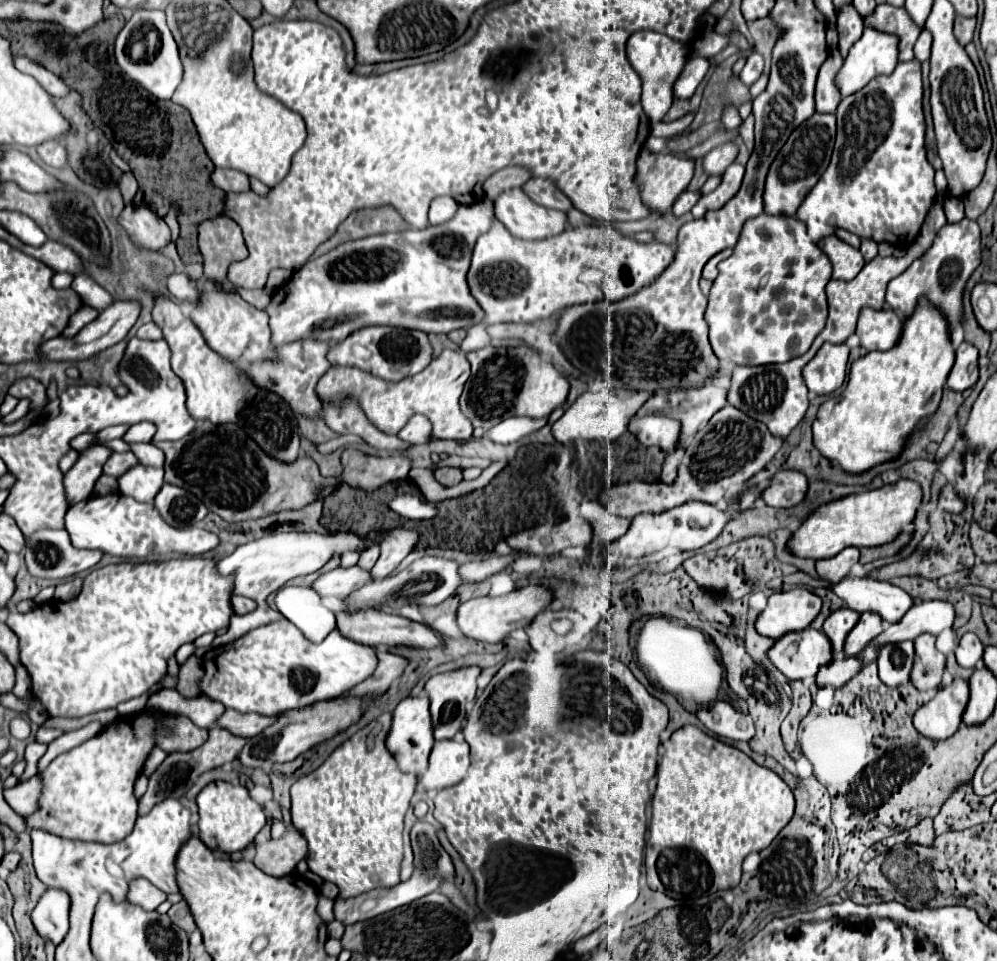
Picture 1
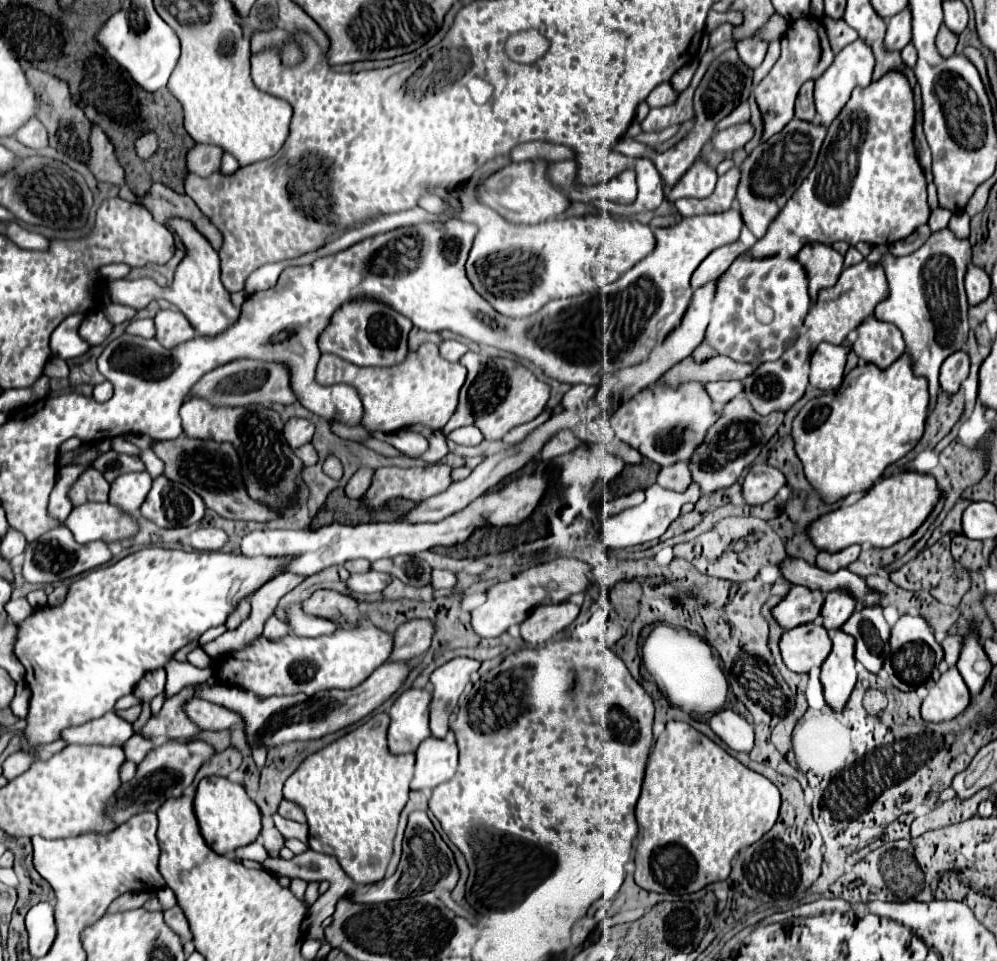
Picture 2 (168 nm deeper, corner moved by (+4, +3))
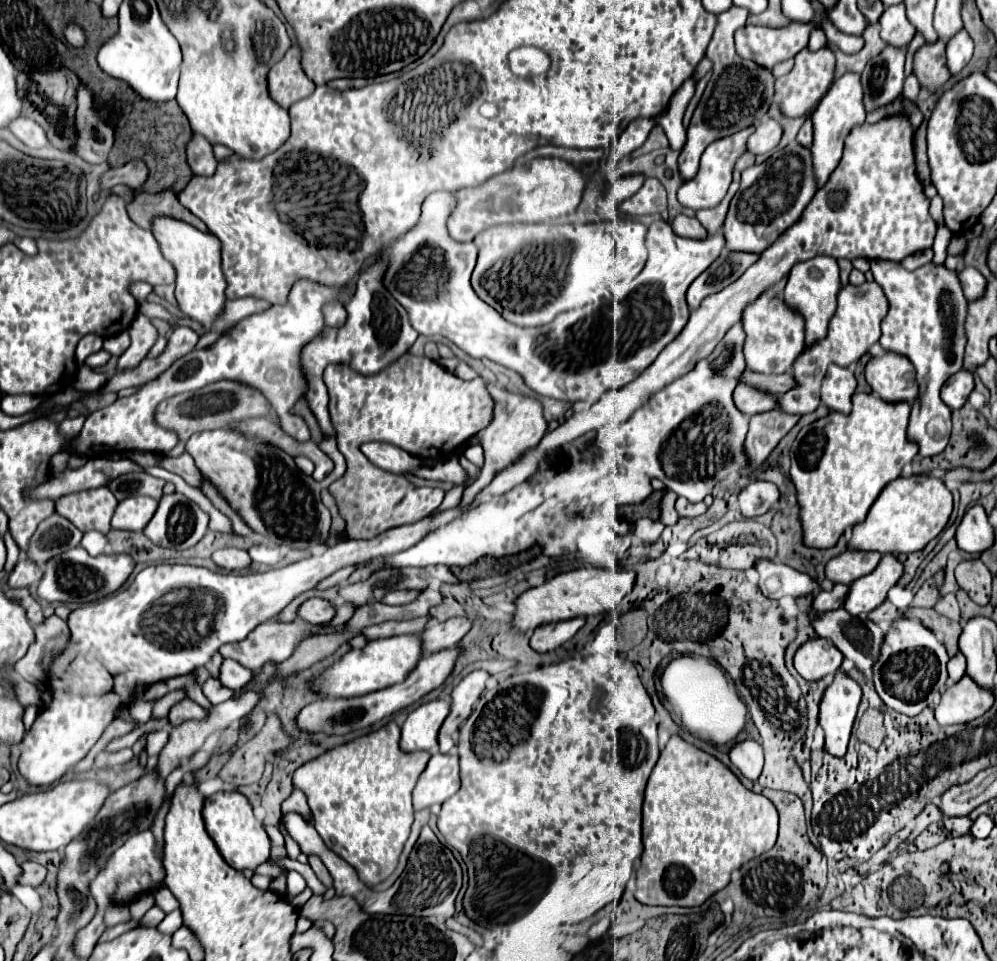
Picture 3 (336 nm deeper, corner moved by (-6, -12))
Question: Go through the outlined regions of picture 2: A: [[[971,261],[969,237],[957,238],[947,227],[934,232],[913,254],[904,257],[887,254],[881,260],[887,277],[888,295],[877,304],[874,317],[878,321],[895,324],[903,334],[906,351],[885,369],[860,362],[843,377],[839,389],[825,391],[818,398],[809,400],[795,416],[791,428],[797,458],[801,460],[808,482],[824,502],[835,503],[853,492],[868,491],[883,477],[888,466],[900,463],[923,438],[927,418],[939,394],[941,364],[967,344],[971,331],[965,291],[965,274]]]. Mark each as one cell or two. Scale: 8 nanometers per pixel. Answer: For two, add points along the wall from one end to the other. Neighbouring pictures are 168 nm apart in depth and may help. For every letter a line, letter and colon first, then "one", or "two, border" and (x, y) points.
A: two, border (906, 351), (911, 357), (912, 369), (927, 380), (930, 409)

